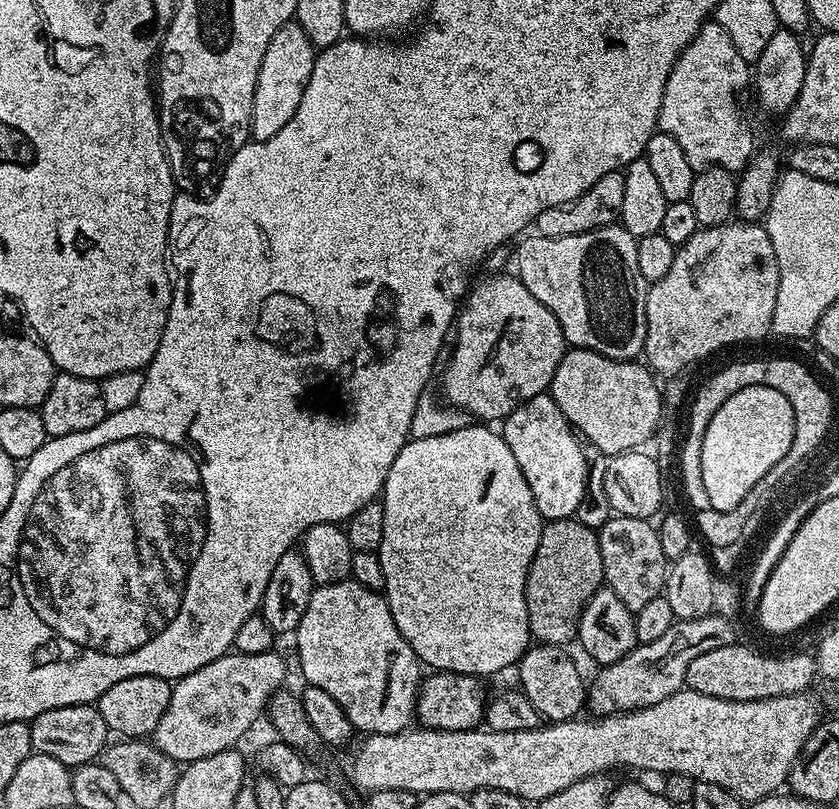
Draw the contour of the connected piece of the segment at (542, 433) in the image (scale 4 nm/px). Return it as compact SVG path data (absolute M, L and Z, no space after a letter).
M552 395L535 396L515 408L503 421L502 435L518 466L522 466L522 474L526 474L540 517L546 522L575 517L578 502L582 502L586 490L588 462L586 452L580 449L577 433L562 410L558 410Z

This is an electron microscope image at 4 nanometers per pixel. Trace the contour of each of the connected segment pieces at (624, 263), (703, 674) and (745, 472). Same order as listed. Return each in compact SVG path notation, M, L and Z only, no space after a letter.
M613 226L574 234L570 238L532 234L529 240L523 240L514 248L515 275L519 276L522 286L558 318L565 341L572 348L585 348L611 360L636 360L646 342L646 298L650 287L642 278L642 270L638 270L637 237L630 235L623 226Z
M737 642L698 654L698 658L686 666L684 682L698 694L710 694L710 698L754 702L808 692L815 676L818 676L817 661L812 661L804 652L796 652L793 656L763 656L743 642Z
M750 386L738 390L710 418L702 438L702 486L706 486L710 498L710 508L716 511L732 511L746 498L746 494L778 462L787 460L788 451L794 442L794 410L790 410L790 402L786 402L778 390L770 390L770 386Z

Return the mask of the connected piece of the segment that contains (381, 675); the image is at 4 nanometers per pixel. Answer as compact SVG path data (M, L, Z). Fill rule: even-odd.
M351 578L342 582L313 587L310 594L310 606L306 606L306 614L302 614L302 622L298 622L294 639L296 639L296 656L300 659L300 672L308 679L307 683L318 690L326 690L326 694L330 694L330 698L334 698L334 702L338 702L338 706L342 706L346 718L350 718L353 729L357 733L377 736L378 734L395 734L413 727L414 721L417 719L416 697L420 695L422 665L414 654L410 642L406 642L406 638L402 638L398 626L394 626L394 614L390 614L390 606L387 600L377 589L362 586L357 580Z

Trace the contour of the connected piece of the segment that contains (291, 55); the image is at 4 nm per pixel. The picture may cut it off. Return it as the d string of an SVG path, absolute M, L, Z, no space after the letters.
M295 22L283 24L270 38L270 46L266 46L266 54L262 54L262 66L258 70L258 82L254 90L254 106L252 107L252 140L269 140L294 118L294 110L302 102L302 94L306 94L306 82L310 82L310 70L314 70L317 49L313 48L310 38L306 38L306 30Z

